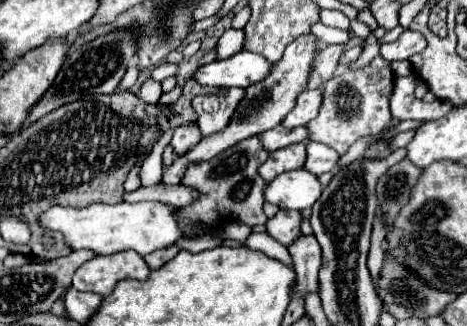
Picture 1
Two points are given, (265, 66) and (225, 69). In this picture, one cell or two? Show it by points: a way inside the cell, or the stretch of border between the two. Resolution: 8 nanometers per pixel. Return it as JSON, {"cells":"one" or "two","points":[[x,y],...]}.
{"cells":"one","points":[[245,68]]}

